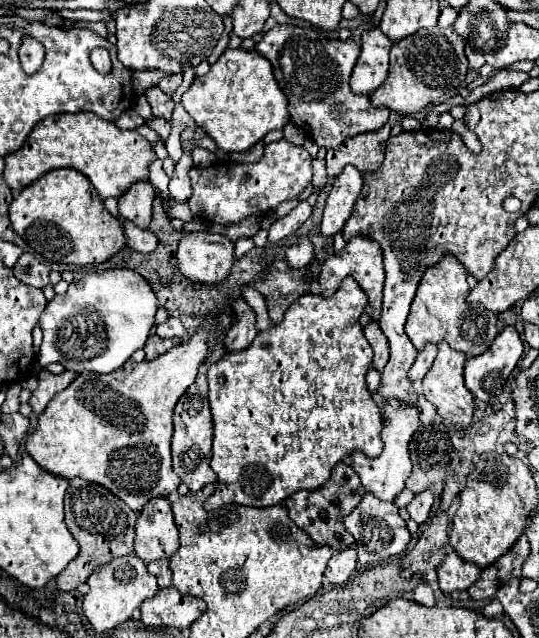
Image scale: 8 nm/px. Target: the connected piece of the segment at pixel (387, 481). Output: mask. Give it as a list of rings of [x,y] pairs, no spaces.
[[[386,403],[386,407],[384,407],[386,421],[384,421],[384,431],[382,431],[384,451],[380,453],[380,457],[370,459],[370,457],[362,455],[360,451],[352,453],[352,467],[358,473],[364,489],[368,493],[372,493],[374,497],[378,497],[380,501],[394,501],[394,497],[404,489],[404,483],[410,477],[412,463],[410,463],[410,455],[408,455],[408,443],[420,425],[418,415],[420,415],[420,411],[412,405],[390,405],[390,403]]]

